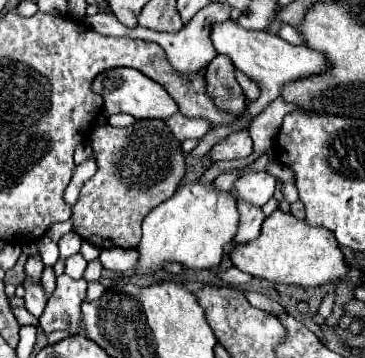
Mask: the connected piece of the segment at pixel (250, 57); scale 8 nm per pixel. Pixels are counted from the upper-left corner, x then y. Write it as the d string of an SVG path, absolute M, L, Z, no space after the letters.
M225 21L225 23L215 25L211 29L211 41L213 41L217 53L227 55L239 71L243 71L249 79L253 79L259 85L261 95L259 95L259 99L255 103L251 103L247 107L247 111L243 113L241 123L237 123L237 127L213 127L203 139L199 139L197 147L191 151L193 157L207 155L211 151L213 143L219 143L229 133L247 129L247 125L251 123L251 119L257 117L273 99L277 99L287 83L299 81L299 79L305 79L305 77L313 77L313 75L321 75L321 73L325 73L329 69L329 61L327 61L327 57L321 51L309 49L307 45L299 45L299 47L291 45L291 43L283 41L279 35L271 35L267 31L249 31L249 29L243 29L235 21Z

